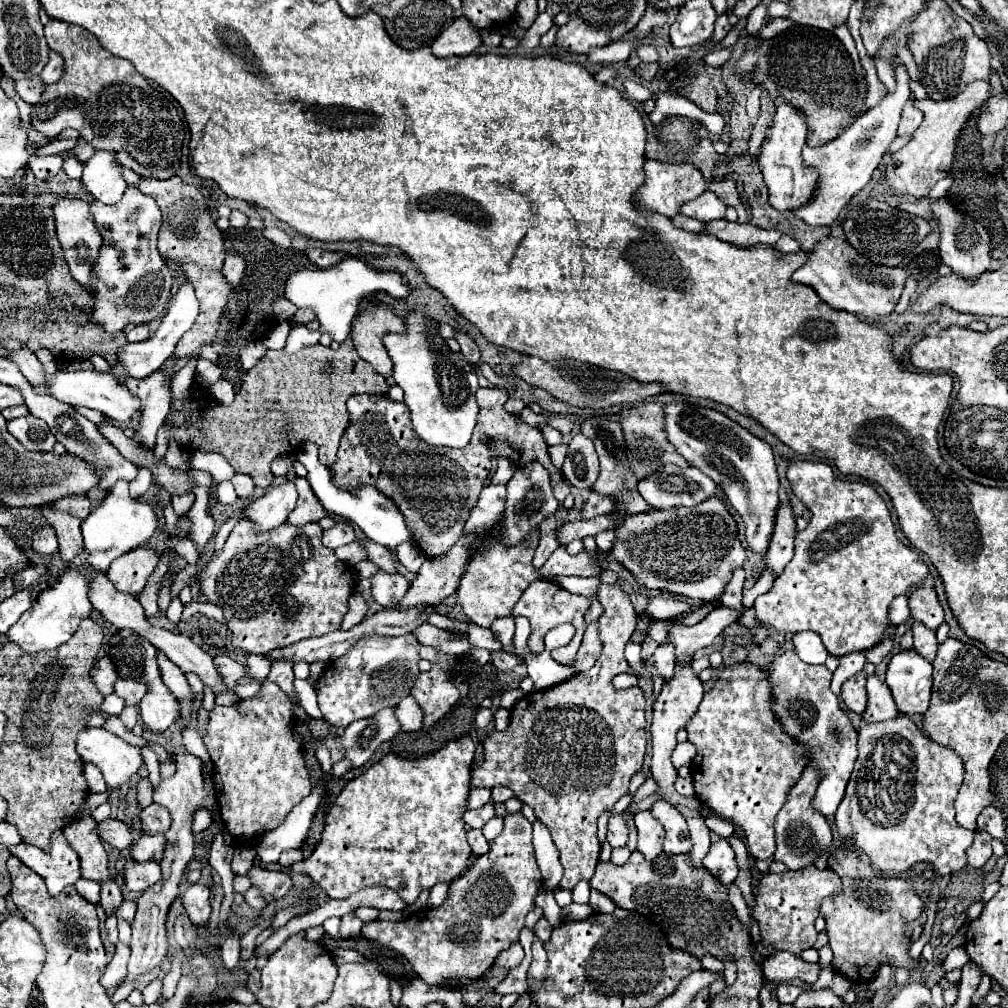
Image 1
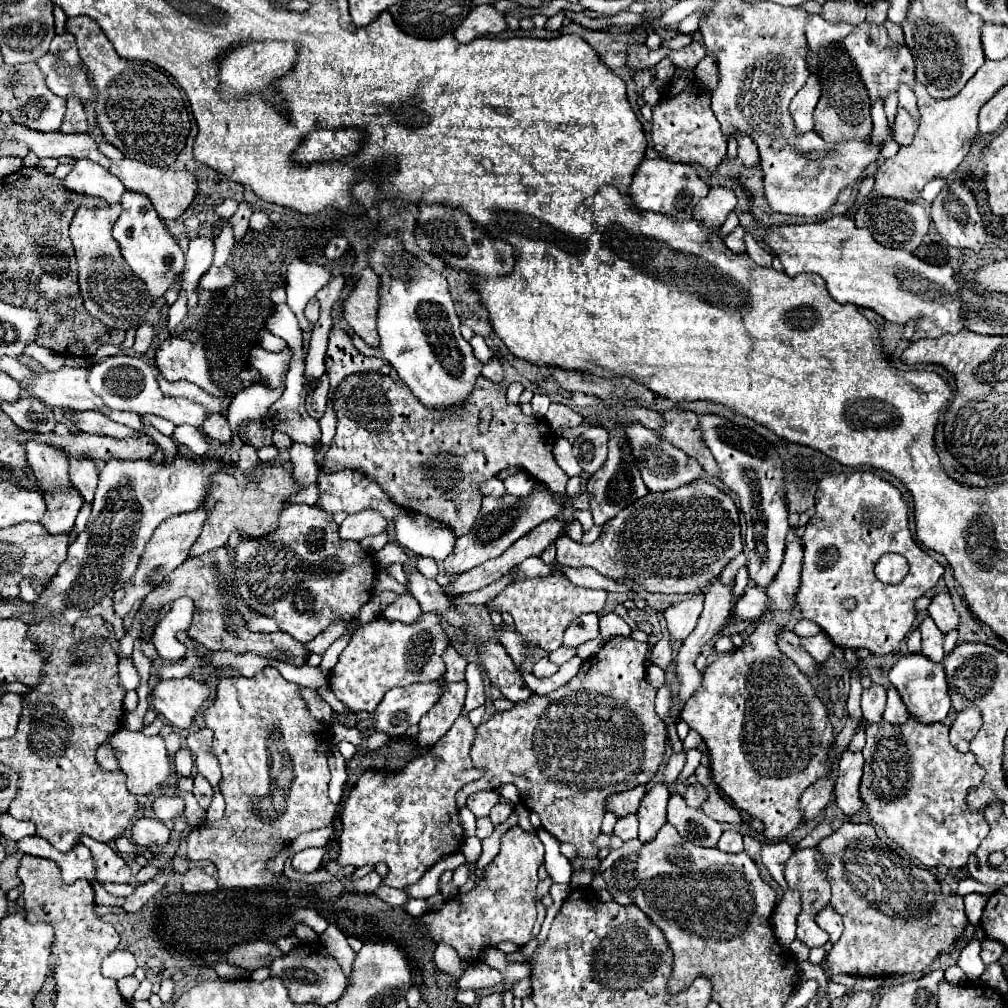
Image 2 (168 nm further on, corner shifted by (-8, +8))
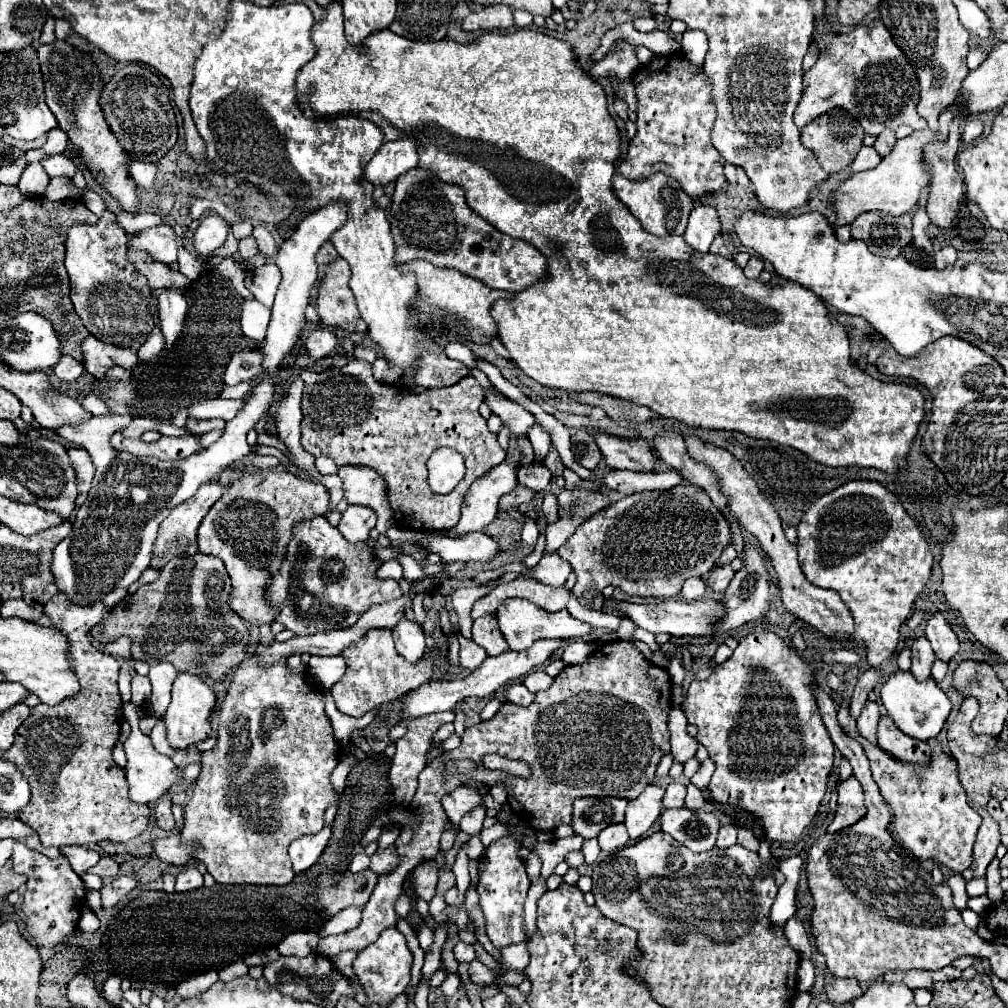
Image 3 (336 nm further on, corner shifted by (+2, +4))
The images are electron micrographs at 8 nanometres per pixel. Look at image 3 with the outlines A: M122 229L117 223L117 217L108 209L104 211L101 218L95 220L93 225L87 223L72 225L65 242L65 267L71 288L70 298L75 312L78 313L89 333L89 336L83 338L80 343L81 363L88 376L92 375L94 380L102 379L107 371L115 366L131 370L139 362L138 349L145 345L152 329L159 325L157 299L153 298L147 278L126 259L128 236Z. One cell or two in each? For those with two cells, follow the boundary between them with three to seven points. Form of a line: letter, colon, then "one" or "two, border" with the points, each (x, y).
A: two, border (89, 335), (93, 335), (105, 343), (128, 346), (136, 353)

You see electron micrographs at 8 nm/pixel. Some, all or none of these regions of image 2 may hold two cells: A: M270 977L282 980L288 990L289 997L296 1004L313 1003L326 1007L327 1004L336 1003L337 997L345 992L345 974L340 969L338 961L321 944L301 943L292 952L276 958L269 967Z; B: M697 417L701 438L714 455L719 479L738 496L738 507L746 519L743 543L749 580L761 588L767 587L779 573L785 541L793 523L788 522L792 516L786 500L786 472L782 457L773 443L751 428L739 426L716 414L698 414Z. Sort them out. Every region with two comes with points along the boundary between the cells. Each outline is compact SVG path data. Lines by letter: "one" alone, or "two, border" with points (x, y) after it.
A: one
B: one

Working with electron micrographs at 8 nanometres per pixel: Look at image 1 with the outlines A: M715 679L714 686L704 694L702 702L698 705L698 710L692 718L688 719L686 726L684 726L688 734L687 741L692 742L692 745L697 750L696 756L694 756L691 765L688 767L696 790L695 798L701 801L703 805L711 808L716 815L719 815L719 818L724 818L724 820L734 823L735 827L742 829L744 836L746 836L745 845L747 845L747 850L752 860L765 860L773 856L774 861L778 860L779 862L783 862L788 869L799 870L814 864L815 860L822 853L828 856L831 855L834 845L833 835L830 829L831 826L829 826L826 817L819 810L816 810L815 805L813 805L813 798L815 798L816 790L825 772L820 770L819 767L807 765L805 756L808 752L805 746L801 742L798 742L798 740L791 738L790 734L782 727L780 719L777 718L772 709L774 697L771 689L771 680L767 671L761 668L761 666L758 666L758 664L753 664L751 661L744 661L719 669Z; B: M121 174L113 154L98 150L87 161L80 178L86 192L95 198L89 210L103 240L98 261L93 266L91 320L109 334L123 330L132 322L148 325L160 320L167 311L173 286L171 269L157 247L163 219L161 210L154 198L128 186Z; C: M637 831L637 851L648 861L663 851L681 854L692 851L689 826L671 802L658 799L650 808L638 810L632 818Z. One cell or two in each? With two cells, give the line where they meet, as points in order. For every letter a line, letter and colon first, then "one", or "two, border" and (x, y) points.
A: two, border (807, 765), (789, 789), (787, 798), (774, 818), (776, 845), (773, 855)
B: two, border (127, 185), (121, 197), (114, 203), (109, 204), (98, 200), (95, 201)
C: two, border (650, 808), (652, 814), (662, 824), (664, 829), (663, 850)

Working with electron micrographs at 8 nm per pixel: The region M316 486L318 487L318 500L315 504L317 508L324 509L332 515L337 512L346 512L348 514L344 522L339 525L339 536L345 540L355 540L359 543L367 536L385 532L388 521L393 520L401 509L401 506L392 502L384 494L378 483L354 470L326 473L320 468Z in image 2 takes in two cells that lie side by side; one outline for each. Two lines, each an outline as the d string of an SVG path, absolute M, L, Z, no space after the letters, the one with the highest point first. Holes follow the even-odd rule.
M320 468L316 479L316 486L318 487L318 500L315 506L324 509L328 514L334 515L337 512L346 512L346 514L351 515L370 509L376 510L385 520L391 521L399 514L401 509L401 506L392 502L384 494L378 483L354 470L326 473Z
M364 510L358 514L347 515L339 525L339 536L345 540L360 542L367 536L374 536L387 530L389 522L376 512L376 510Z

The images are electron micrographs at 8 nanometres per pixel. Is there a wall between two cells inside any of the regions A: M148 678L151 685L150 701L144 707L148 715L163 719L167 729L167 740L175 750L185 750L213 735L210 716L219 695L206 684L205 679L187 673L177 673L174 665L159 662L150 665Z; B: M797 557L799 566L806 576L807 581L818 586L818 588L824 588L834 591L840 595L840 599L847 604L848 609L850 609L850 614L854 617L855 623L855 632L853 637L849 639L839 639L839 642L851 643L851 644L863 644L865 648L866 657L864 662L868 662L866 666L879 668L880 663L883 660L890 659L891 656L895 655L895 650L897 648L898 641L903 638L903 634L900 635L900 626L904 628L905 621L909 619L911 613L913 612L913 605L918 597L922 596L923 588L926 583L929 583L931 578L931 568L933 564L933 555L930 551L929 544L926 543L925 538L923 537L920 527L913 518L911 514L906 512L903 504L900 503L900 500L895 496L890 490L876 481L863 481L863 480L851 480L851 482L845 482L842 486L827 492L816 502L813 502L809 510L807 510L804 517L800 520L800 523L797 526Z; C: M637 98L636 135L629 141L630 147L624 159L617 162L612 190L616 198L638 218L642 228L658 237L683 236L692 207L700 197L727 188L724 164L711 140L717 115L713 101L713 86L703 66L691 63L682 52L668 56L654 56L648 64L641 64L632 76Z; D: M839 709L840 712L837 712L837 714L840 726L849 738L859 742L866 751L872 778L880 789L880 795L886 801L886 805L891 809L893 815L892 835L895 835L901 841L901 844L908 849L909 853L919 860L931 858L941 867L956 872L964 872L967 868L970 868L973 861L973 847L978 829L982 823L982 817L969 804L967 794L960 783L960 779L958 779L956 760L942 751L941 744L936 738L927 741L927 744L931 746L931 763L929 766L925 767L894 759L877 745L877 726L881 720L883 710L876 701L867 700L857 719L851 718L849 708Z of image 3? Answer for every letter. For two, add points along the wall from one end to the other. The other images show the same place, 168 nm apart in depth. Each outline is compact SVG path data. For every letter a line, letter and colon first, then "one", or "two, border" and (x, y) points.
A: two, border (177, 673), (170, 687), (170, 701), (162, 714), (163, 718)
B: one
C: two, border (616, 173), (638, 180), (656, 171), (663, 171), (695, 202)
D: two, border (856, 719), (856, 728), (859, 734), (876, 744)

